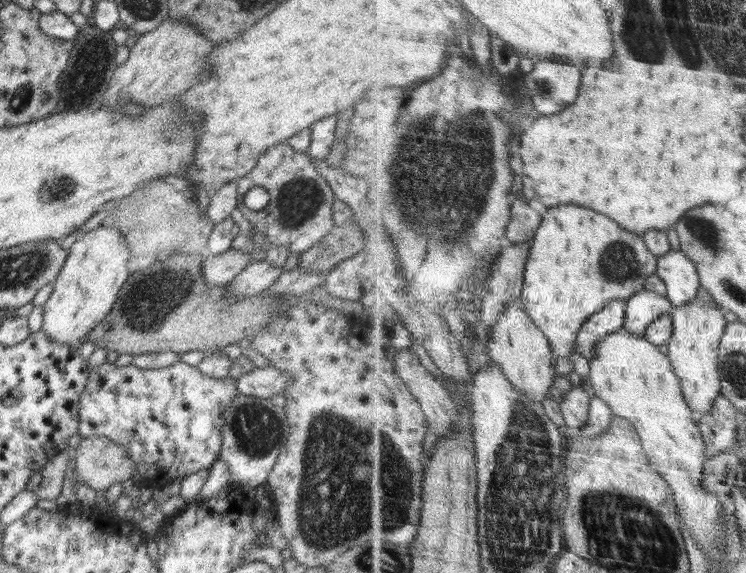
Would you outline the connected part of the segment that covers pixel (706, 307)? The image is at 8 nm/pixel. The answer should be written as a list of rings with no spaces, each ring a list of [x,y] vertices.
[[[700,299],[692,300],[684,306],[675,306],[675,332],[668,342],[669,353],[675,371],[682,381],[686,400],[698,416],[708,416],[717,404],[717,399],[723,394],[721,375],[721,346],[729,322],[722,312],[722,304],[715,301],[712,304]]]

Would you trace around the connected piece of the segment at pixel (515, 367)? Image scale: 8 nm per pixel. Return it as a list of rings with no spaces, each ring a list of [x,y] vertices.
[[[516,300],[508,306],[500,322],[489,330],[488,352],[492,355],[495,362],[500,364],[500,368],[506,372],[510,382],[524,392],[524,396],[544,402],[549,398],[550,390],[560,376],[556,372],[558,366],[558,355],[554,352],[548,336],[534,324],[530,314],[526,312],[526,306],[522,300]]]

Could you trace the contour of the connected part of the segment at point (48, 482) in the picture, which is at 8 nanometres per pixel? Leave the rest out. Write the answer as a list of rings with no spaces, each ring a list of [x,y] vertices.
[[[68,446],[40,470],[42,474],[43,483],[35,491],[37,500],[56,501],[61,496],[63,483],[68,477],[66,471],[70,459],[73,458],[74,450]]]

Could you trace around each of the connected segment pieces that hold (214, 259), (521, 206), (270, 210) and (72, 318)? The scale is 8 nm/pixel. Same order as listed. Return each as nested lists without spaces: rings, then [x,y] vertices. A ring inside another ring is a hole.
[[[231,247],[222,254],[210,255],[202,266],[206,283],[216,287],[226,287],[251,260],[253,259],[250,256],[250,247],[244,250]]]
[[[520,199],[515,200],[512,206],[512,222],[506,232],[508,243],[520,244],[526,240],[534,241],[542,223],[544,223],[544,215],[534,210],[529,203]]]
[[[286,142],[268,148],[256,161],[246,176],[236,180],[238,185],[238,210],[256,230],[266,238],[263,248],[282,246],[291,252],[306,252],[320,242],[334,228],[332,206],[337,199],[328,181],[304,152],[293,150]],[[254,186],[264,188],[270,194],[268,206],[262,210],[250,210],[242,204],[242,197]]]
[[[100,226],[77,239],[56,278],[52,295],[42,306],[44,322],[41,330],[56,344],[79,348],[96,324],[112,310],[120,288],[128,280],[129,264],[130,250],[118,228]]]

